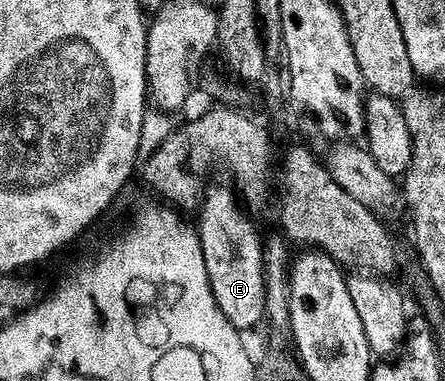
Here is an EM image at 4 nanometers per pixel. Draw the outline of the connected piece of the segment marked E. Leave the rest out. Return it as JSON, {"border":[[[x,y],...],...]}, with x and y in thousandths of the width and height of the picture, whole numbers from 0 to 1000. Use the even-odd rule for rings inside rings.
{"border":[[[492,483],[485,493],[474,488],[458,501],[454,528],[443,546],[443,562],[447,562],[443,606],[483,801],[497,814],[497,824],[506,824],[506,835],[519,845],[519,853],[535,866],[551,866],[551,861],[573,861],[582,848],[589,853],[596,840],[596,717],[591,717],[596,630],[593,622],[582,622],[571,583],[546,559],[548,538],[539,517],[517,491],[512,493]]]}

